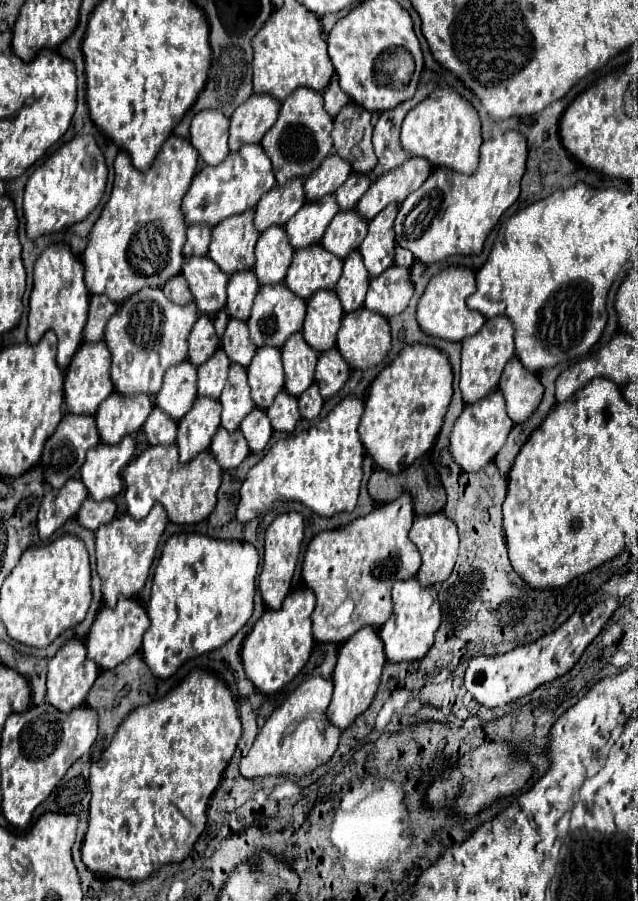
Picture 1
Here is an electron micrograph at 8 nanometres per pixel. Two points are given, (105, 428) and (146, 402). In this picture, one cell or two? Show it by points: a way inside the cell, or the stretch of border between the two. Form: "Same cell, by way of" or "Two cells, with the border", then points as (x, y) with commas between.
Same cell, by way of (112, 436), (136, 400)

